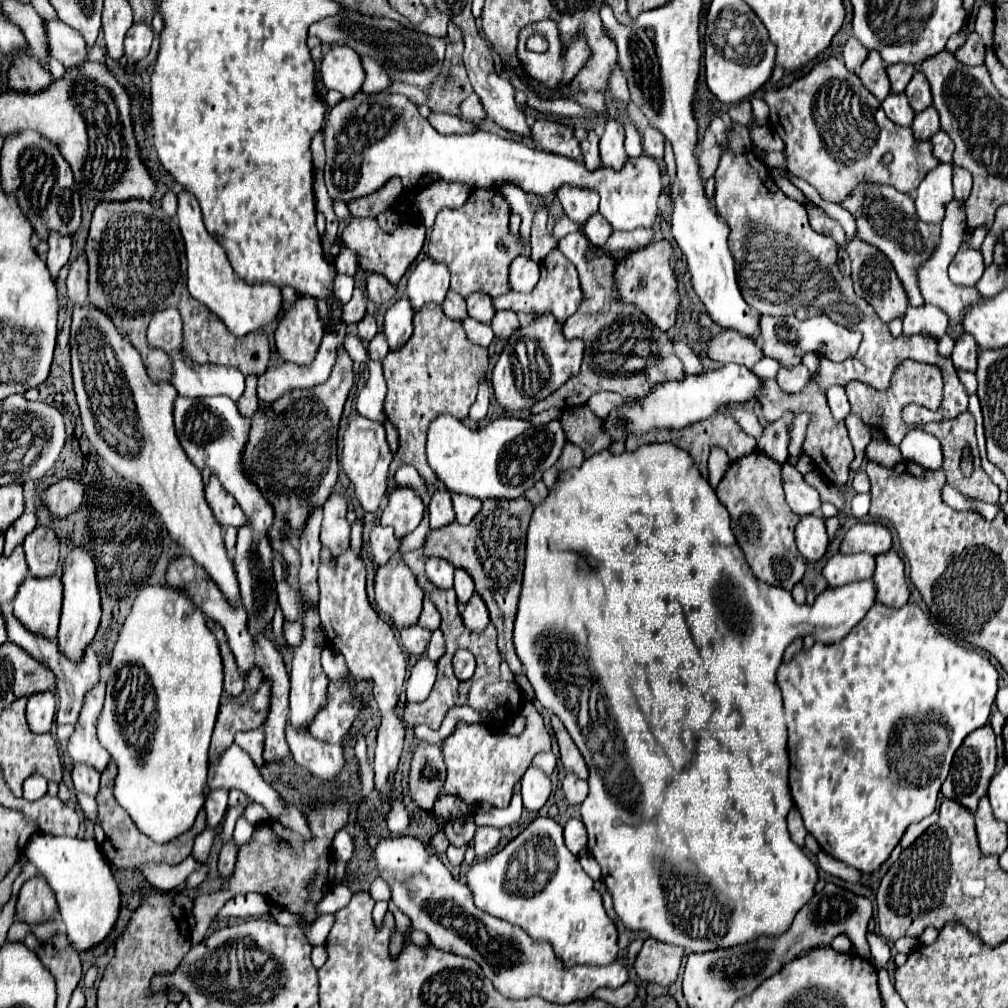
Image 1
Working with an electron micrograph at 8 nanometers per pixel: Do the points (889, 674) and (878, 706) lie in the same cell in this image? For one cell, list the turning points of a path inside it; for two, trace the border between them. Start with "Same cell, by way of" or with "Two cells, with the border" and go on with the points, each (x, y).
Same cell, by way of (897, 688)

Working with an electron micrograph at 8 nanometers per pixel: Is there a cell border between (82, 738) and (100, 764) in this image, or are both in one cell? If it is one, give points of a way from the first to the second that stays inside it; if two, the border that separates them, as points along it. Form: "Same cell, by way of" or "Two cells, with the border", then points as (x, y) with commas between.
Same cell, by way of (91, 749)

